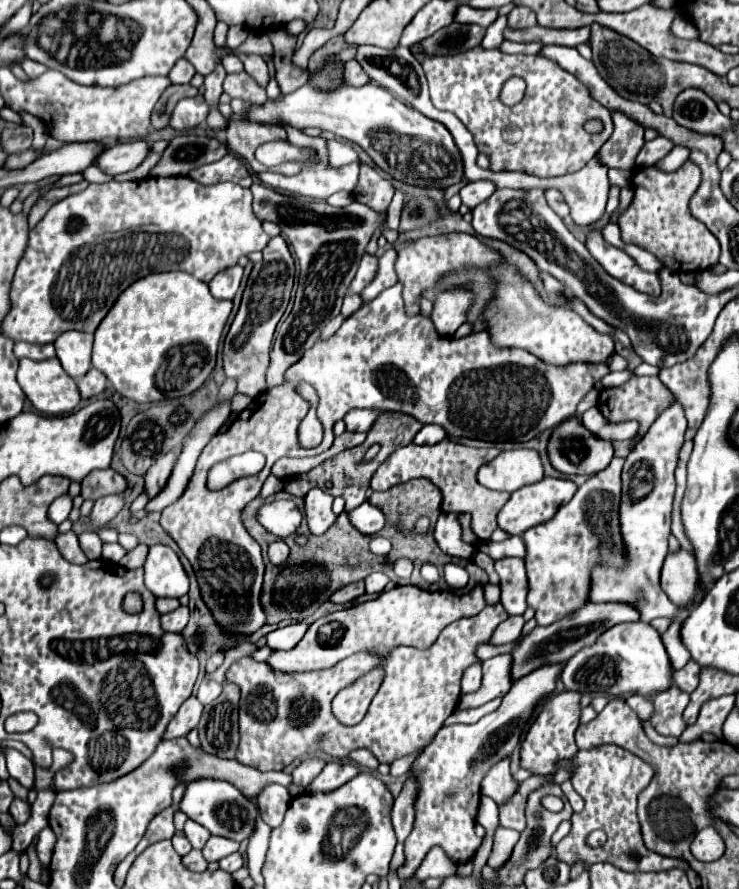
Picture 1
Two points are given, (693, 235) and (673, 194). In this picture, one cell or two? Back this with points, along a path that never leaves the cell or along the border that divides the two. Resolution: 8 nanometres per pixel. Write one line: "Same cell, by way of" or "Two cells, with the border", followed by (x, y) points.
Same cell, by way of (680, 218)

